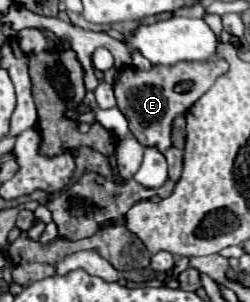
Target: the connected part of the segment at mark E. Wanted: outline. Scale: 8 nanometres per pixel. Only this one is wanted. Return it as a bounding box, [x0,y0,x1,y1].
[114,59,228,181]

